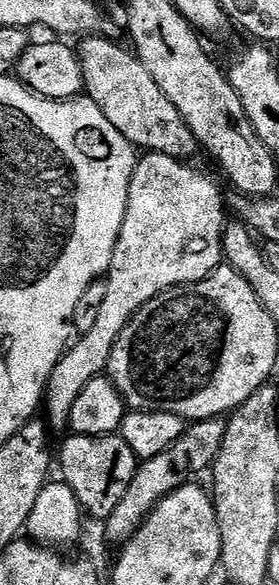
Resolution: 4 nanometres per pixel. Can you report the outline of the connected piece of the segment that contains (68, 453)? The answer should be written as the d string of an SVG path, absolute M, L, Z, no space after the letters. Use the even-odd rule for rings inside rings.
M122 435L110 437L68 436L63 450L58 450L57 465L63 468L62 480L77 495L79 506L88 518L106 519L117 511L117 503L125 499L125 491L129 491L129 483L133 483L133 475L140 467L140 460L135 456L133 447L125 443Z

